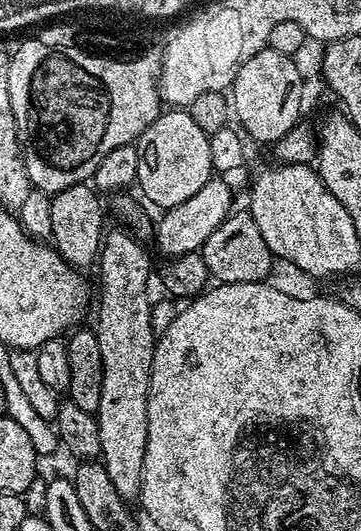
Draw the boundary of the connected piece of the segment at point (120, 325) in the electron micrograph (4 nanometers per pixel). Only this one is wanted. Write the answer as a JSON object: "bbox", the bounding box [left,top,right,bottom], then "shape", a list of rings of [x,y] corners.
{"bbox":[94,228,157,500],"shape":[[[118,228],[111,235],[109,233],[102,239],[101,249],[97,257],[97,265],[103,273],[103,295],[99,298],[99,326],[94,327],[95,335],[99,341],[101,348],[101,364],[103,365],[103,375],[101,376],[101,404],[97,411],[99,420],[99,435],[101,436],[101,448],[99,449],[99,458],[102,461],[105,472],[109,472],[109,480],[113,482],[113,488],[117,488],[117,492],[125,500],[138,499],[143,488],[143,465],[145,464],[145,448],[147,447],[147,429],[149,428],[149,420],[147,419],[147,405],[149,404],[149,388],[151,387],[151,369],[153,368],[153,356],[155,355],[155,343],[157,335],[153,327],[151,327],[151,308],[152,303],[147,302],[147,277],[151,274],[151,260],[147,256],[146,250],[142,244],[138,242],[134,233],[128,232],[126,229]]]}

